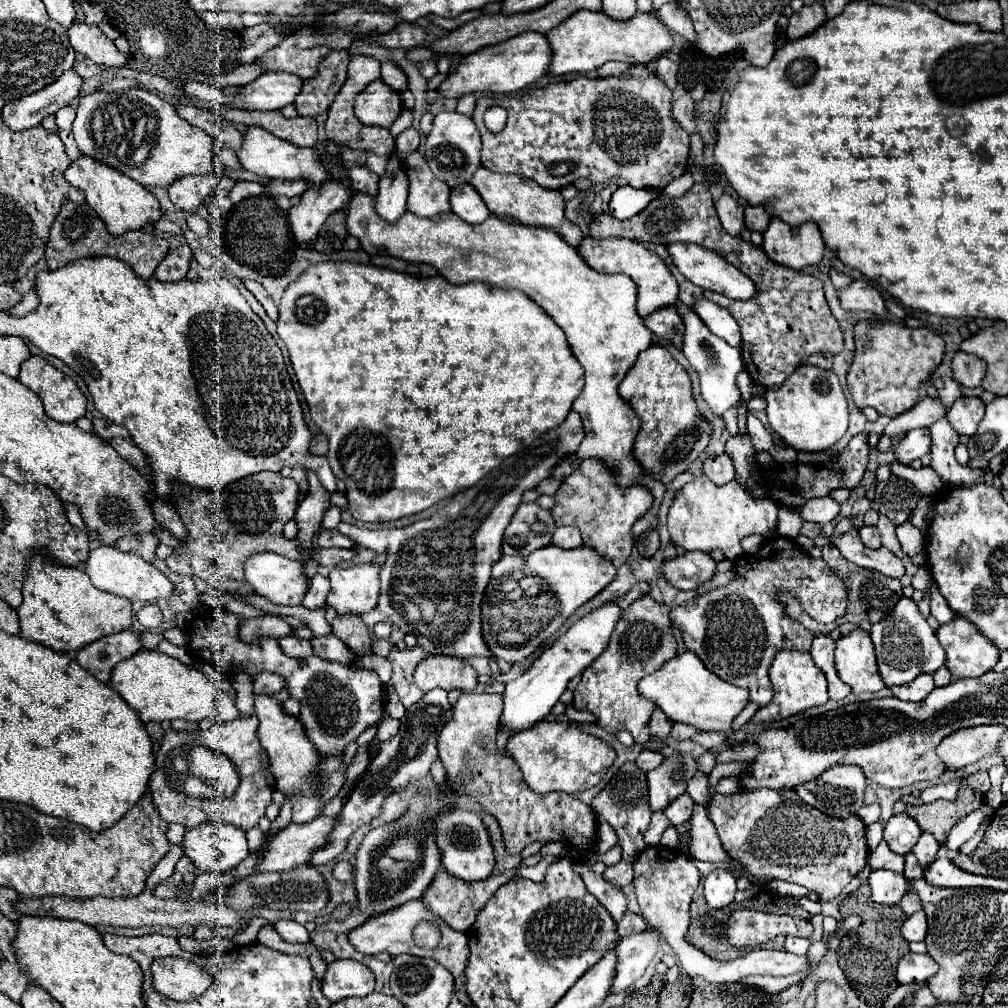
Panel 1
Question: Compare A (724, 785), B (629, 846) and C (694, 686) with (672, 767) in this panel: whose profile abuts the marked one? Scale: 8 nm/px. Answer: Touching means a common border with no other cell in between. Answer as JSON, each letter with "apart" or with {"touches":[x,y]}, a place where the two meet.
{"A":"apart","B":{"touches":[647,794]},"C":"apart"}

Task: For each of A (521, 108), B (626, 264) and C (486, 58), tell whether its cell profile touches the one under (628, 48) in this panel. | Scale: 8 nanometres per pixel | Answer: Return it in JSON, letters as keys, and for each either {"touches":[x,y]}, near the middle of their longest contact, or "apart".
{"A":{"touches":[638,62]},"B":"apart","C":{"touches":[551,51]}}

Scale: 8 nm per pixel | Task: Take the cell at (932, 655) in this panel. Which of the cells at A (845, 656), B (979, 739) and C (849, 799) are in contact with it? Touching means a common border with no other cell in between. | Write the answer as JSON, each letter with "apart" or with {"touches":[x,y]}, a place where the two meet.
{"A":{"touches":[875,659]},"B":"apart","C":"apart"}

